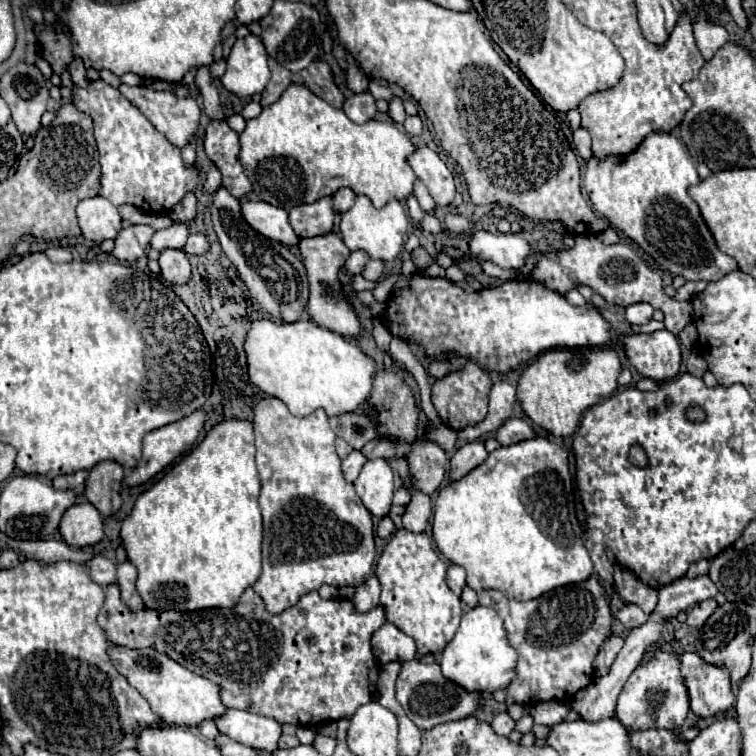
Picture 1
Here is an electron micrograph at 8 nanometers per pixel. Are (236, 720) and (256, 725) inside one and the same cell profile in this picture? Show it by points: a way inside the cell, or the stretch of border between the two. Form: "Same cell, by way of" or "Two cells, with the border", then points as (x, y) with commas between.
Same cell, by way of (245, 730)

